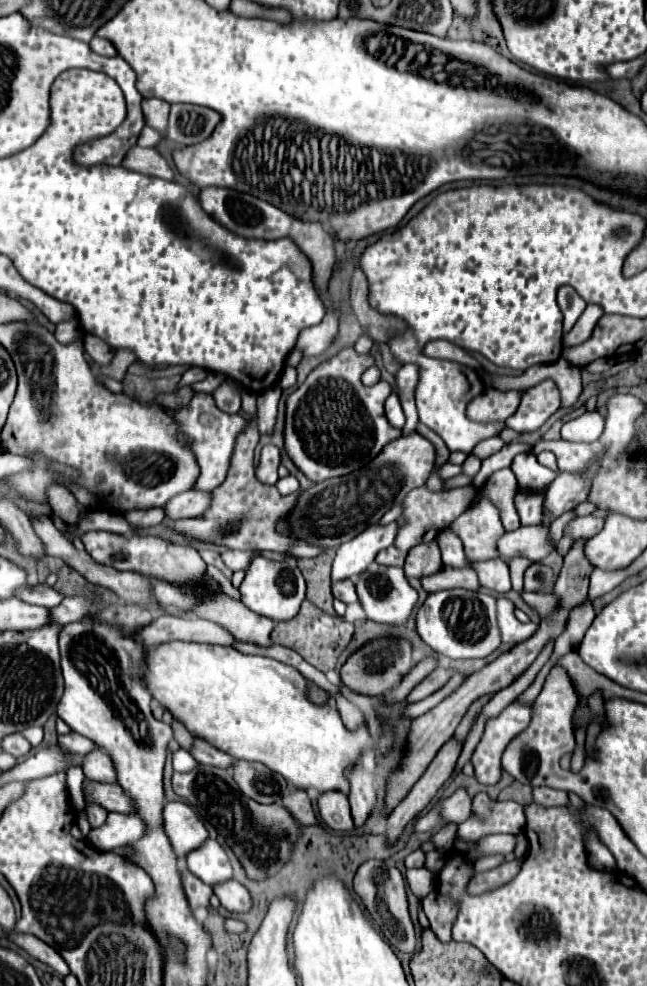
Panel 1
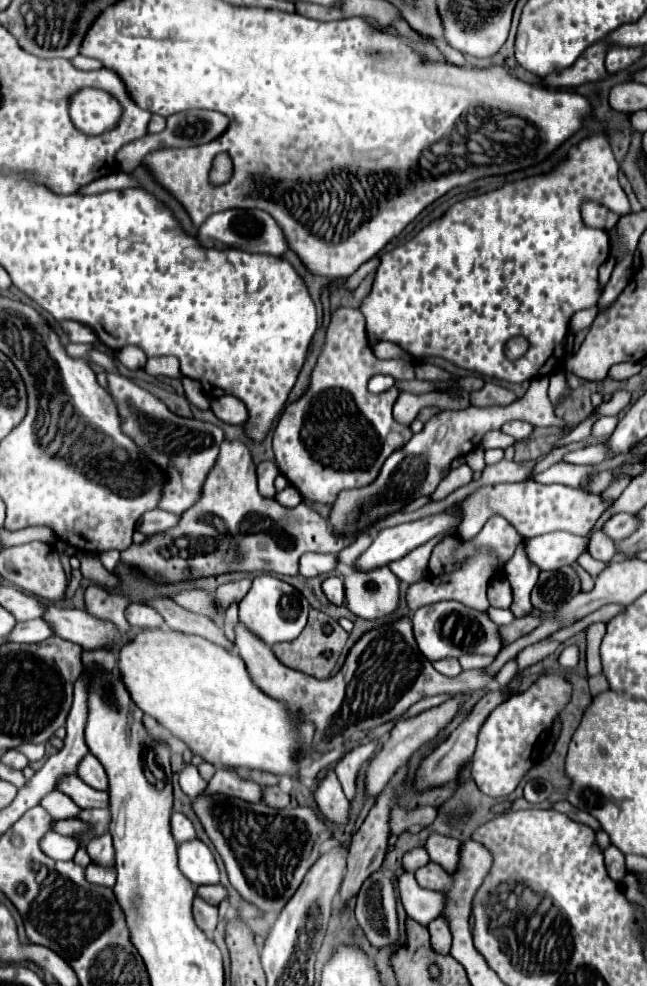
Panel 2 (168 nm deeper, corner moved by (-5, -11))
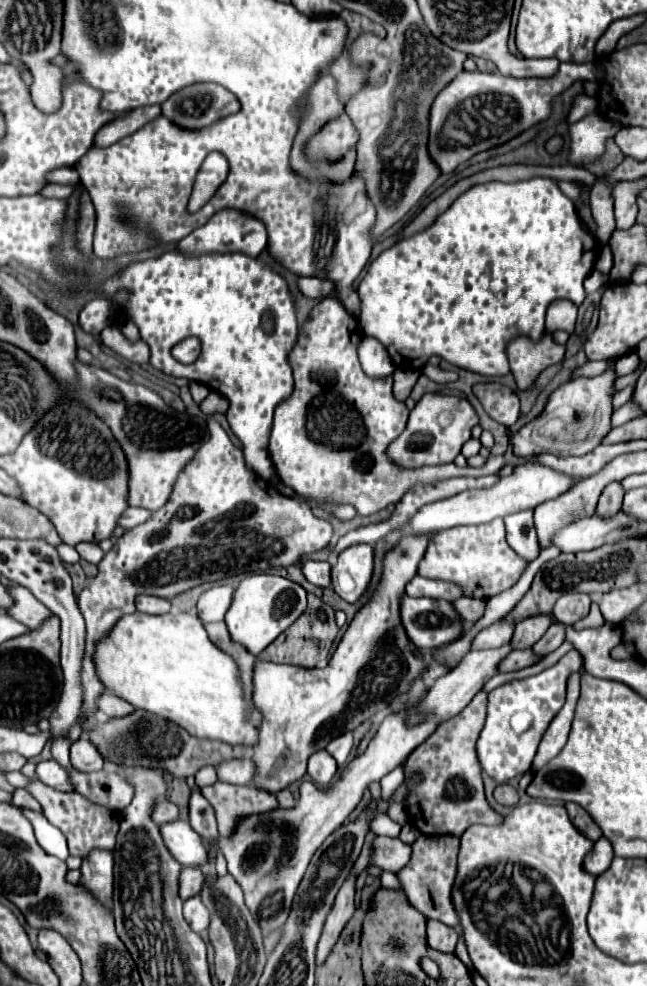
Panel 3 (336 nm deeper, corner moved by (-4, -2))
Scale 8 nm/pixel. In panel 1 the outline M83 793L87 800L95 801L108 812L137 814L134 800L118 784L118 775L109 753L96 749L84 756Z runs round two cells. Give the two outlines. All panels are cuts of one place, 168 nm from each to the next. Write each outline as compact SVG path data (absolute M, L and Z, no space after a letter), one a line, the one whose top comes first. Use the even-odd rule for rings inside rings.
M96 749L84 756L83 773L85 779L94 782L102 782L106 784L117 784L118 775L115 770L115 763L113 763L109 753L104 749Z
M87 779L84 781L83 793L87 800L97 802L108 812L137 814L133 798L118 783L106 784Z

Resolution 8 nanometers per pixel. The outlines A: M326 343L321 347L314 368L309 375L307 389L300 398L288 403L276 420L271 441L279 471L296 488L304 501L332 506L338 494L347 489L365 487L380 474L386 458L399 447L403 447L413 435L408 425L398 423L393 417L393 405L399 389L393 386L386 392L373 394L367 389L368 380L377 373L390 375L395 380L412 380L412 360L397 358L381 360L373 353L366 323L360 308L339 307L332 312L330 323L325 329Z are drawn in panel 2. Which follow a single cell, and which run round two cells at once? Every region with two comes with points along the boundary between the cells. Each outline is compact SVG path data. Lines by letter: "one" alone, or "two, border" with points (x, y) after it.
A: one

